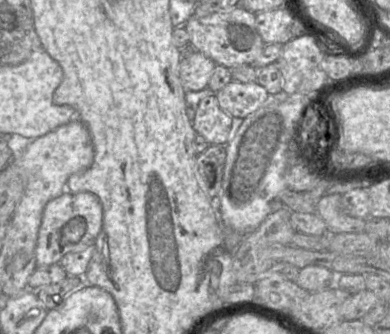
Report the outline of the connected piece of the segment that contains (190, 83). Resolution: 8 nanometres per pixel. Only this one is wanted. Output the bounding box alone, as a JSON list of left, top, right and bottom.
[179,51,216,91]

